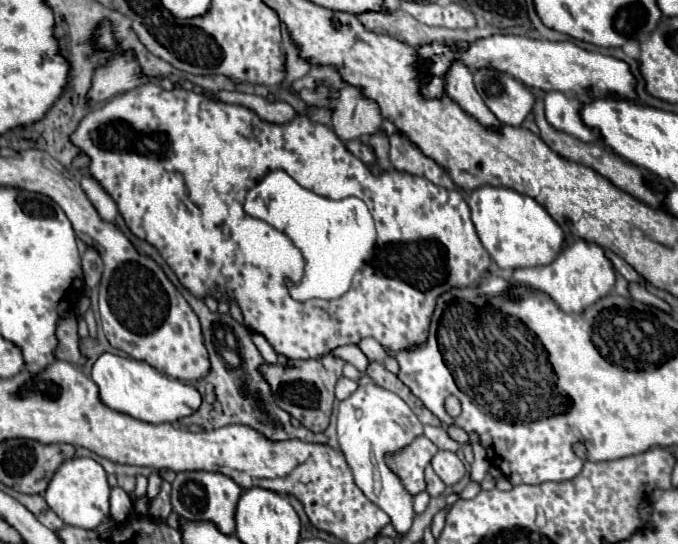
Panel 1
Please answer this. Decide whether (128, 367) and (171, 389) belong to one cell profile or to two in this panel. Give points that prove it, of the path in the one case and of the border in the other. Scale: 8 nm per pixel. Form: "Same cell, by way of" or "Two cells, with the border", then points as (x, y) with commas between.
Same cell, by way of (150, 380)

